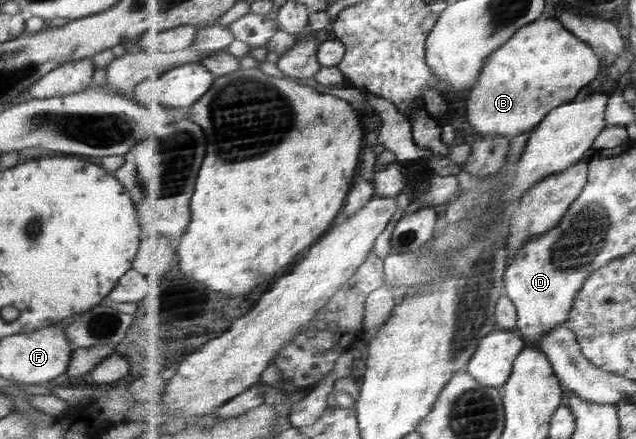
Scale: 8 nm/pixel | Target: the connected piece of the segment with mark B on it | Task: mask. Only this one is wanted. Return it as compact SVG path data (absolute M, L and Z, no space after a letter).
M549 19L531 23L529 27L521 29L505 47L501 47L501 51L497 51L497 55L493 55L493 59L489 59L484 69L468 99L468 119L471 119L473 127L477 127L475 133L521 135L525 131L533 131L533 127L540 125L553 109L573 101L583 87L595 81L601 73L601 57L591 45L567 31L563 23Z

